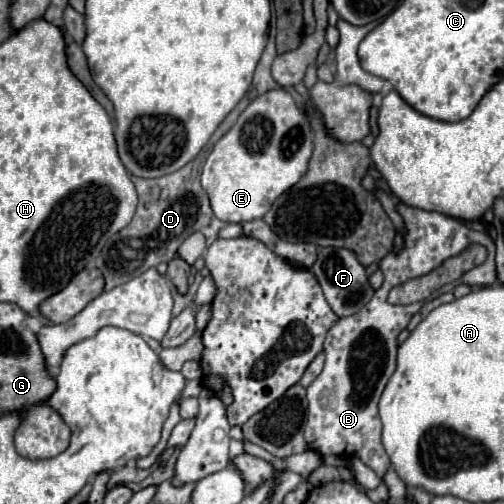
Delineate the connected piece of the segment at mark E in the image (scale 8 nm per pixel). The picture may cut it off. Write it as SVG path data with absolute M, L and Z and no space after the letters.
M273 88L261 96L257 96L237 118L231 130L213 146L201 174L201 186L209 194L213 214L231 224L249 222L255 218L263 218L273 202L291 186L295 186L301 176L309 168L309 158L313 152L313 134L309 122L295 104L293 96L285 88Z

